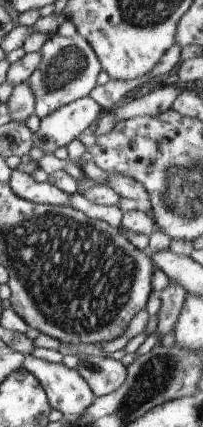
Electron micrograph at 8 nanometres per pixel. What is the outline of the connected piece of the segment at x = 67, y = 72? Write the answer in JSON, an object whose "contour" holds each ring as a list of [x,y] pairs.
{"contour":[[[58,33],[49,36],[48,41],[40,48],[40,55],[40,65],[27,79],[36,97],[35,114],[40,119],[64,105],[88,96],[96,86],[96,77],[103,71],[93,47],[78,33],[72,37]]]}

